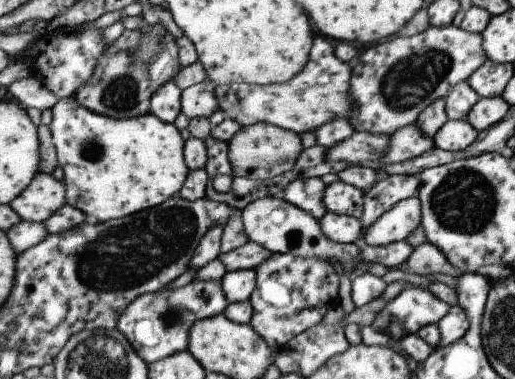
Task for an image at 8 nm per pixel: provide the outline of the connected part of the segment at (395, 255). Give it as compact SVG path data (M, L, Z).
M406 239L375 247L361 243L359 255L366 262L376 262L386 268L390 266L394 269L398 268L410 256L412 249Z

